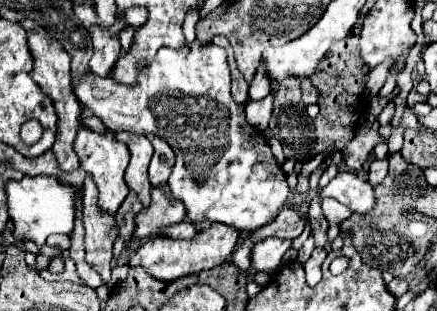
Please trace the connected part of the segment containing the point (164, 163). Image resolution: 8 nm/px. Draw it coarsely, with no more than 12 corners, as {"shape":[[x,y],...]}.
{"shape":[[149,139],[155,147],[149,165],[153,187],[167,185],[175,155],[163,139]]}

